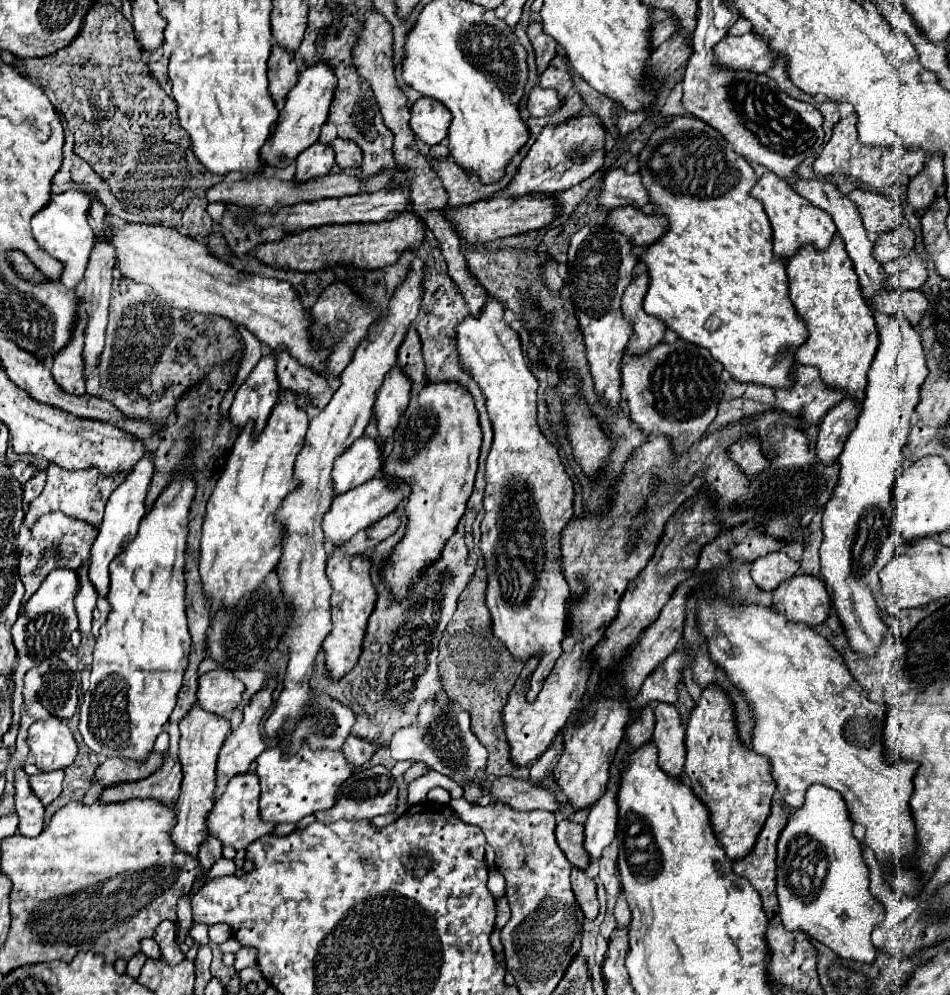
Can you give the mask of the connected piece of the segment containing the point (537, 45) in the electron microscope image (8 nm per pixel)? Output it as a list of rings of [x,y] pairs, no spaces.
[[[531,22],[529,28],[527,28],[527,36],[533,44],[533,50],[535,50],[535,60],[537,60],[537,72],[543,74],[543,70],[547,70],[549,62],[553,60],[555,56],[555,48],[557,48],[557,42],[543,32],[543,26],[539,22]]]

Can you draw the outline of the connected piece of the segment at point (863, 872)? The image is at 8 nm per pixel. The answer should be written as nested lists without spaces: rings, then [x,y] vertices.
[[[811,784],[805,794],[803,808],[793,810],[787,826],[777,842],[777,900],[783,926],[787,930],[803,930],[809,936],[821,940],[835,954],[859,962],[871,964],[877,948],[871,942],[873,928],[885,918],[883,906],[873,900],[869,892],[869,872],[861,856],[861,846],[851,832],[853,822],[847,812],[847,804],[837,790],[829,790],[823,784]]]

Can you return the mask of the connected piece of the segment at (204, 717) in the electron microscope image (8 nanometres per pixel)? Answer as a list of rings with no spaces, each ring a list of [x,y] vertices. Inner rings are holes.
[[[197,704],[191,708],[191,712],[179,722],[179,730],[181,730],[181,740],[179,740],[179,762],[183,768],[183,782],[181,782],[181,794],[175,802],[175,820],[177,824],[171,828],[171,840],[173,844],[197,858],[199,846],[205,844],[205,840],[209,838],[205,832],[205,816],[207,812],[213,808],[213,800],[215,800],[215,790],[217,790],[217,756],[221,752],[221,746],[225,742],[225,738],[231,734],[231,722],[223,716],[205,712],[203,708],[199,708]]]

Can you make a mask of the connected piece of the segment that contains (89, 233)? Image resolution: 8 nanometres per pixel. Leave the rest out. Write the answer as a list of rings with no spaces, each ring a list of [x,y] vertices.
[[[73,186],[61,194],[51,196],[49,204],[33,216],[33,238],[37,240],[41,250],[45,250],[49,256],[53,256],[63,264],[59,282],[69,290],[75,290],[81,284],[89,254],[95,246],[95,234],[87,224],[89,206],[91,206],[91,196],[85,190]]]

